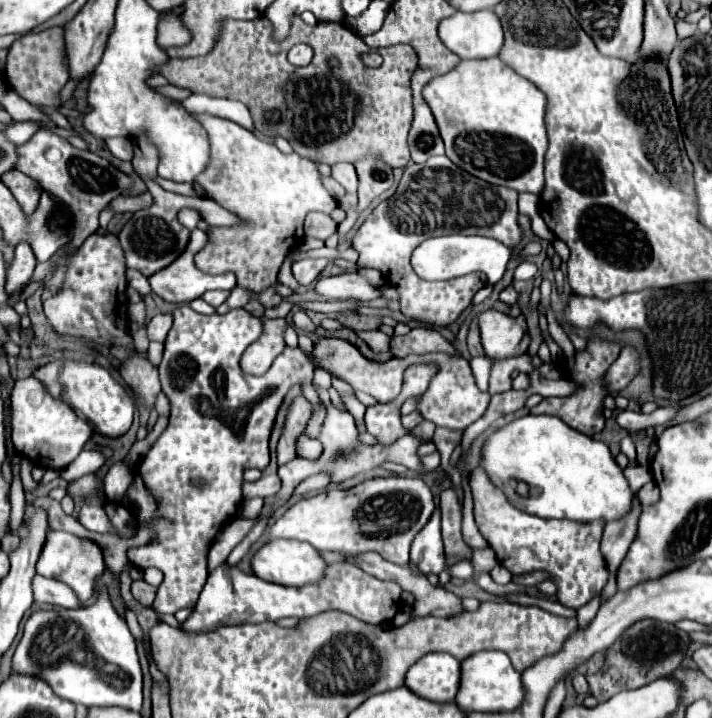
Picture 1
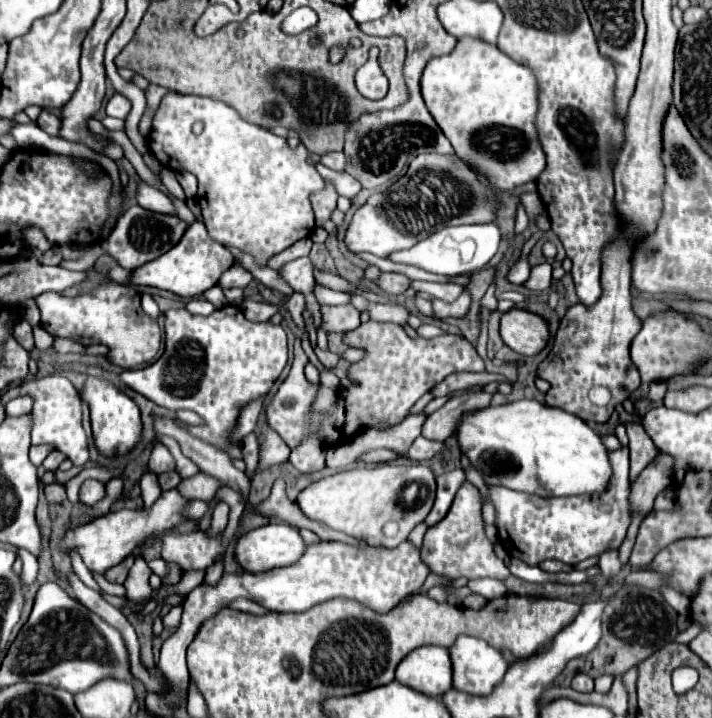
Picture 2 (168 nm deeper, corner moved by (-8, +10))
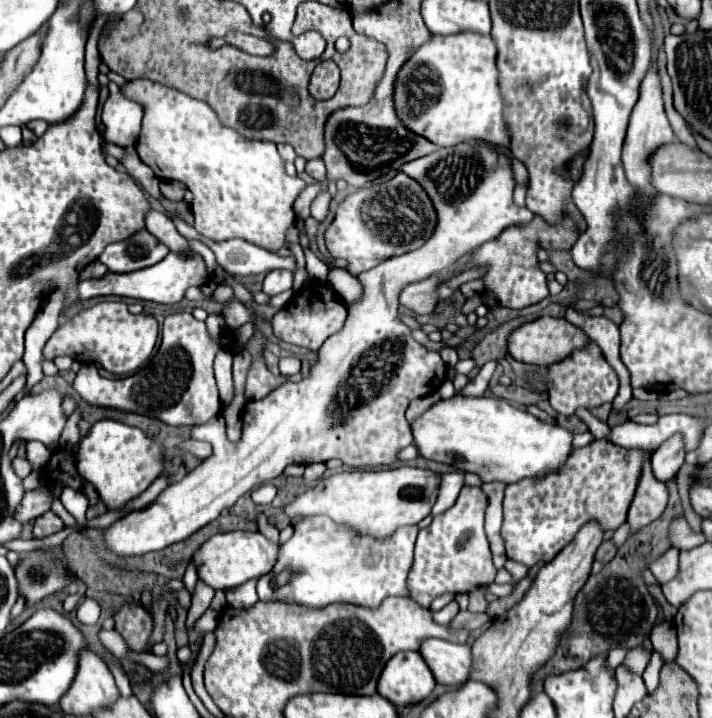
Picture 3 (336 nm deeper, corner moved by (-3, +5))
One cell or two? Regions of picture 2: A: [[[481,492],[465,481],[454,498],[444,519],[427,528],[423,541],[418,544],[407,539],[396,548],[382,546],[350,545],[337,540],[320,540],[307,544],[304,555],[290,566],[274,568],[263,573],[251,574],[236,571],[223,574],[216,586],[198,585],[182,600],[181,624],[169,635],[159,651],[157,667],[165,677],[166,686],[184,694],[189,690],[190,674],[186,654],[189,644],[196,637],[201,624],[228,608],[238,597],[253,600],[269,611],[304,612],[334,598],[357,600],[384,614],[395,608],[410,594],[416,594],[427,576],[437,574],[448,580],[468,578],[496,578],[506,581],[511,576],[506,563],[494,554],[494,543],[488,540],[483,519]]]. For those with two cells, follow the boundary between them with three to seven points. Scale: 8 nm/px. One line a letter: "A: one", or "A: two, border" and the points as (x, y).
A: two, border (419, 545), (420, 558), (430, 572)

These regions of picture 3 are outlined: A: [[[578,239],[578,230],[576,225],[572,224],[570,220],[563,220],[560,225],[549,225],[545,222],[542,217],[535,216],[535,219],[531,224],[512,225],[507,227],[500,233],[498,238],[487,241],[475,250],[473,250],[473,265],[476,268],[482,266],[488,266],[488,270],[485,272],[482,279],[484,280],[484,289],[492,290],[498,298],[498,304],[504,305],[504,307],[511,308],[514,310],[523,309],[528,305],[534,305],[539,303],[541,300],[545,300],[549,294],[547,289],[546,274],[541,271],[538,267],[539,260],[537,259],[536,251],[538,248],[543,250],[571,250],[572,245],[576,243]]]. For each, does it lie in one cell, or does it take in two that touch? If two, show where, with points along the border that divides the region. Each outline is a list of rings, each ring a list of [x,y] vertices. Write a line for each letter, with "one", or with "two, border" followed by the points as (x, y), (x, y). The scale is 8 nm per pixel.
A: one

